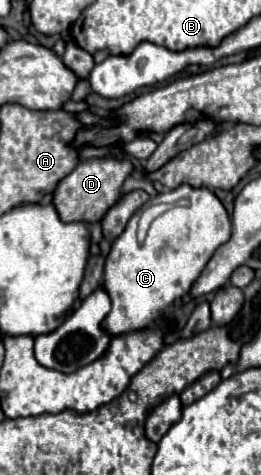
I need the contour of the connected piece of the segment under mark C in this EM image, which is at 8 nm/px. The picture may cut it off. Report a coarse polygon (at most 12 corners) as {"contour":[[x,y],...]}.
{"contour":[[181,185],[179,229],[139,209],[103,269],[109,335],[155,327],[189,293],[231,221],[215,193]]}

